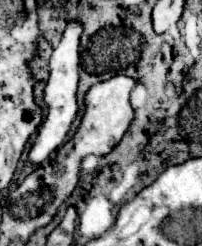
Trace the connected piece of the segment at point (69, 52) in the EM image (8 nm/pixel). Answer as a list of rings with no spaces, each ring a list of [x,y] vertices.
[[[70,20],[66,26],[66,32],[58,44],[58,48],[52,52],[50,58],[50,80],[46,84],[46,118],[42,126],[38,128],[38,136],[28,153],[28,162],[34,166],[40,166],[52,152],[58,150],[58,146],[64,144],[66,134],[78,114],[78,80],[80,80],[80,36],[82,36],[82,22]]]

